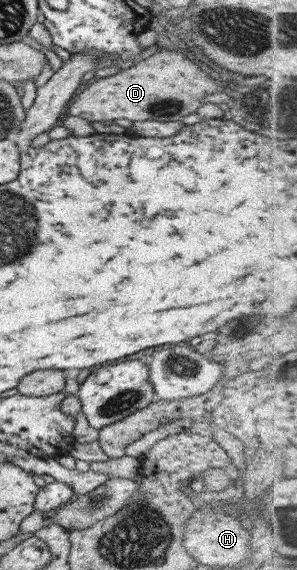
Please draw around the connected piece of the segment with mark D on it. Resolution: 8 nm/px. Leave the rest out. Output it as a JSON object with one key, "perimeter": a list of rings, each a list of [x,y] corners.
{"perimeter":[[[175,52],[151,54],[127,69],[120,69],[113,76],[91,80],[89,83],[67,104],[66,115],[100,123],[117,119],[131,123],[143,120],[180,121],[205,104],[205,96],[219,92],[226,85],[219,78],[209,78],[203,74],[197,64],[191,62],[191,58]]]}

